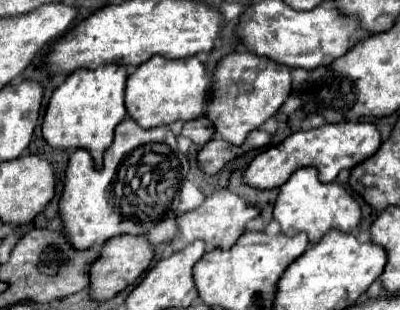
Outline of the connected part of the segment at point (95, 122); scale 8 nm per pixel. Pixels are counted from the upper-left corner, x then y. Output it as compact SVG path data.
M100 65L94 71L74 71L66 81L52 93L46 115L42 119L42 135L54 149L88 149L94 157L94 165L102 161L106 147L114 137L114 127L126 117L124 107L124 85L126 67L122 65Z

